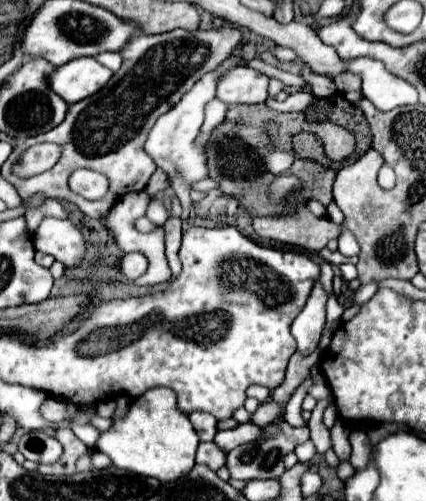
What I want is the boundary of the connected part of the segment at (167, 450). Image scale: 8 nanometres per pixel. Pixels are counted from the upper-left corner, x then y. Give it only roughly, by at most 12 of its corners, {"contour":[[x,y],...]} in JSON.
{"contour":[[175,391],[135,397],[93,449],[169,483],[193,469],[197,433]]}

